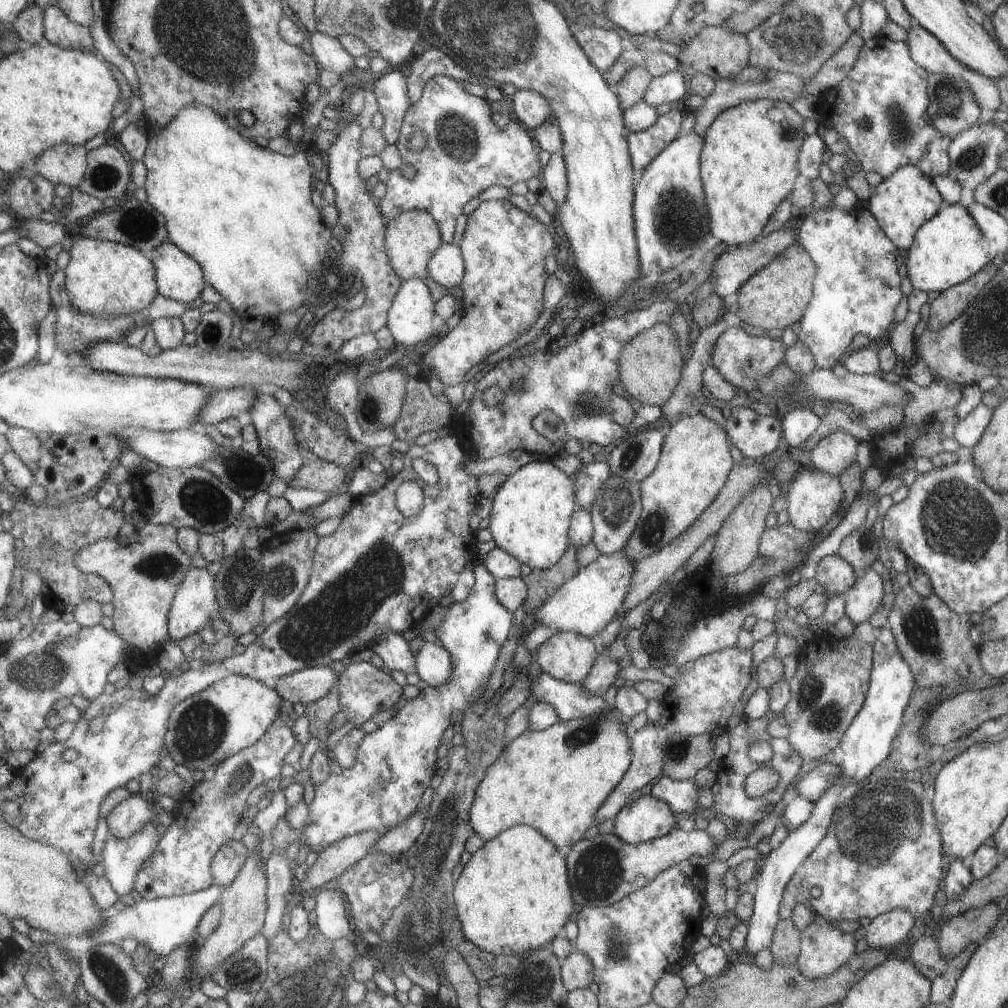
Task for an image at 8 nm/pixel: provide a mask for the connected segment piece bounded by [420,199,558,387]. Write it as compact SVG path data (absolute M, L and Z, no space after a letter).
M492 199L488 201L483 201L480 203L478 208L474 210L471 214L467 216L467 225L465 227L465 235L463 241L461 242L461 249L466 261L466 276L461 284L464 298L464 316L459 324L455 327L455 329L447 334L441 341L437 342L433 348L429 350L423 357L423 368L420 376L422 378L426 378L429 380L429 371L435 372L439 381L445 387L455 387L458 384L462 384L462 382L467 380L468 370L471 370L472 364L482 363L482 360L486 358L486 356L490 356L493 352L496 352L500 346L504 346L504 344L508 344L508 342L512 342L512 340L517 339L522 334L526 333L532 324L534 324L537 318L540 316L543 310L543 290L545 288L545 280L547 279L548 274L544 271L544 262L545 258L550 254L557 251L558 239L555 234L552 234L551 231L548 230L548 226L540 222L535 216L530 214L526 214L526 212L520 212L518 208L514 208L508 199Z

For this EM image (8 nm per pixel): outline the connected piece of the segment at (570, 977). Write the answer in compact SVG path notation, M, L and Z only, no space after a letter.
M572 951L560 961L561 979L568 992L585 989L593 982L593 964L580 951Z

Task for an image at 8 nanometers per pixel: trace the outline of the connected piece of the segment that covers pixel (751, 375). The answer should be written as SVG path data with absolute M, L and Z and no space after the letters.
M739 326L727 328L716 340L712 354L711 365L736 390L742 388L753 396L756 393L757 379L766 376L783 361L785 350L780 339L768 336L754 336Z

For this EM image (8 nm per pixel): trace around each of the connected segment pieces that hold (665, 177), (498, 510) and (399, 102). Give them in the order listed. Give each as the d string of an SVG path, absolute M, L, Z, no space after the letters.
M691 130L676 137L637 176L633 221L641 276L652 272L660 275L665 270L683 267L693 249L710 235L699 165L702 149L703 136Z
M550 460L530 461L515 470L496 489L493 507L489 516L489 529L497 547L488 552L482 563L495 579L518 578L521 576L522 565L533 569L545 569L556 564L569 547L569 526L574 511L575 486L573 477L560 471Z
M397 68L374 83L374 92L379 102L379 110L384 113L386 124L384 134L389 144L397 144L401 137L401 130L411 106L409 97L409 77L404 76Z

